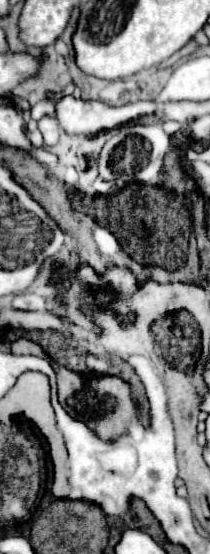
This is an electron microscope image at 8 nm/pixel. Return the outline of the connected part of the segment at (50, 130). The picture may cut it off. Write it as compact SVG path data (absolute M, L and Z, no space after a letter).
M44 116L38 120L38 128L44 136L44 144L56 144L58 136L60 136L60 126L56 122L54 116Z

